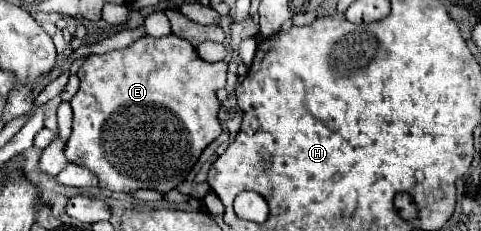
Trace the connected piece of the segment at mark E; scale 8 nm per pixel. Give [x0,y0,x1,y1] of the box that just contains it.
[64,35,226,193]

